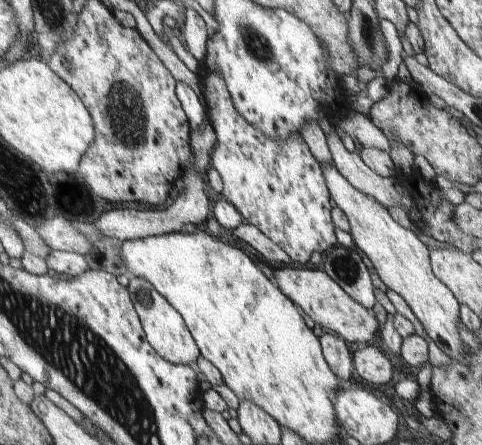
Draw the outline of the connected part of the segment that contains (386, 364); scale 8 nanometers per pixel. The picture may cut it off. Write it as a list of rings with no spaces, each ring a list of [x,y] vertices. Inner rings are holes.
[[[367,345],[354,353],[357,374],[369,383],[383,385],[393,379],[393,363],[379,348]]]

